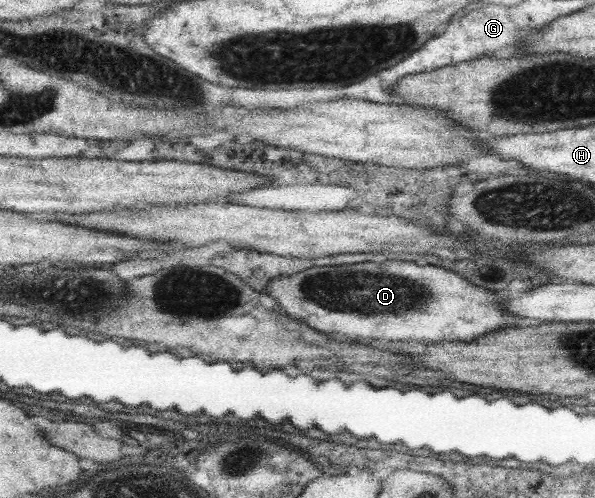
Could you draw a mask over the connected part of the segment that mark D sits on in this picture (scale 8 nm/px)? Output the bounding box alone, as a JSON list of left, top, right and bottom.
[266,259,525,344]

